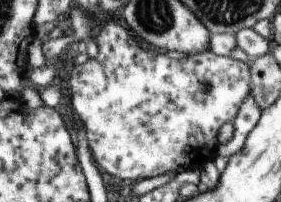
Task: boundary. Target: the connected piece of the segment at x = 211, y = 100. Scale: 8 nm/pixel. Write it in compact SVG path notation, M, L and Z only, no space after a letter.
M111 16L102 23L94 38L98 44L99 54L95 58L88 59L81 66L69 66L70 80L68 80L68 86L70 86L70 106L72 106L78 118L82 120L83 128L86 129L86 138L88 139L93 162L107 179L114 183L131 183L133 185L135 182L169 173L180 173L191 169L200 172L208 162L214 162L217 157L217 148L220 146L217 140L218 131L224 124L235 120L237 113L241 110L243 103L251 92L250 62L244 63L231 57L216 55L210 50L190 55L182 53L158 54L157 50L142 48Z

